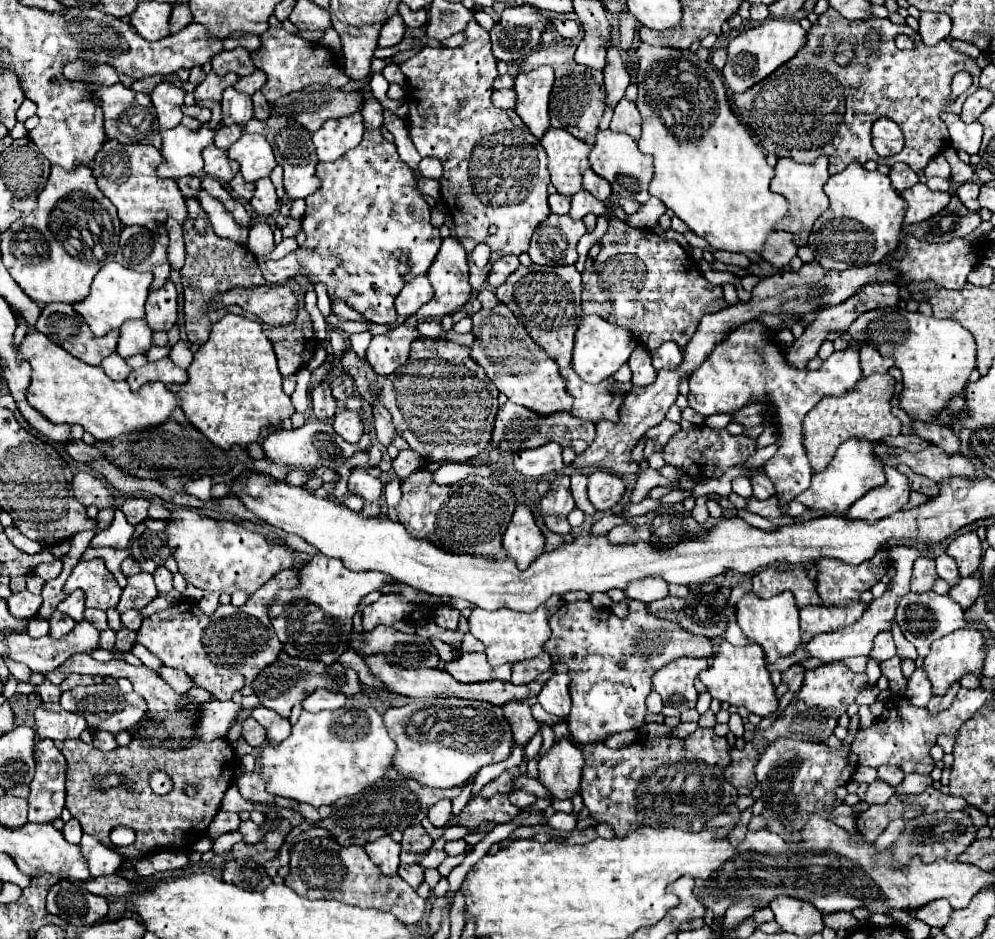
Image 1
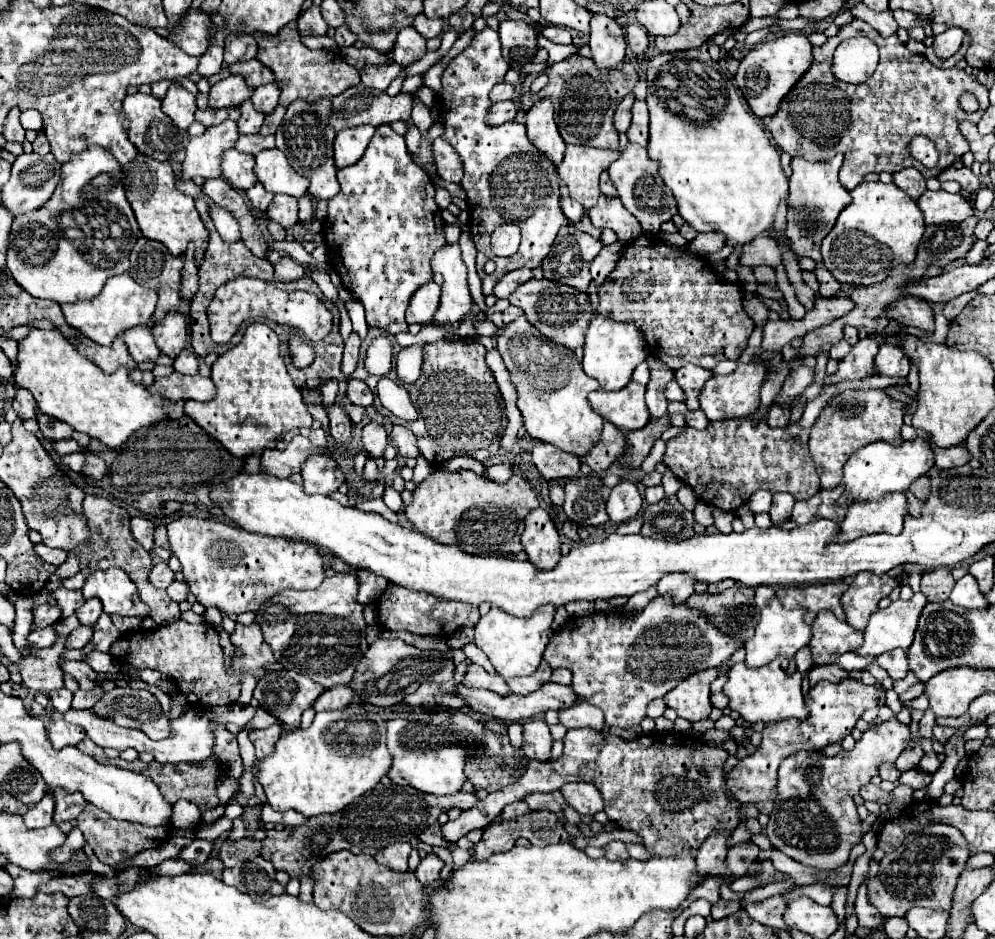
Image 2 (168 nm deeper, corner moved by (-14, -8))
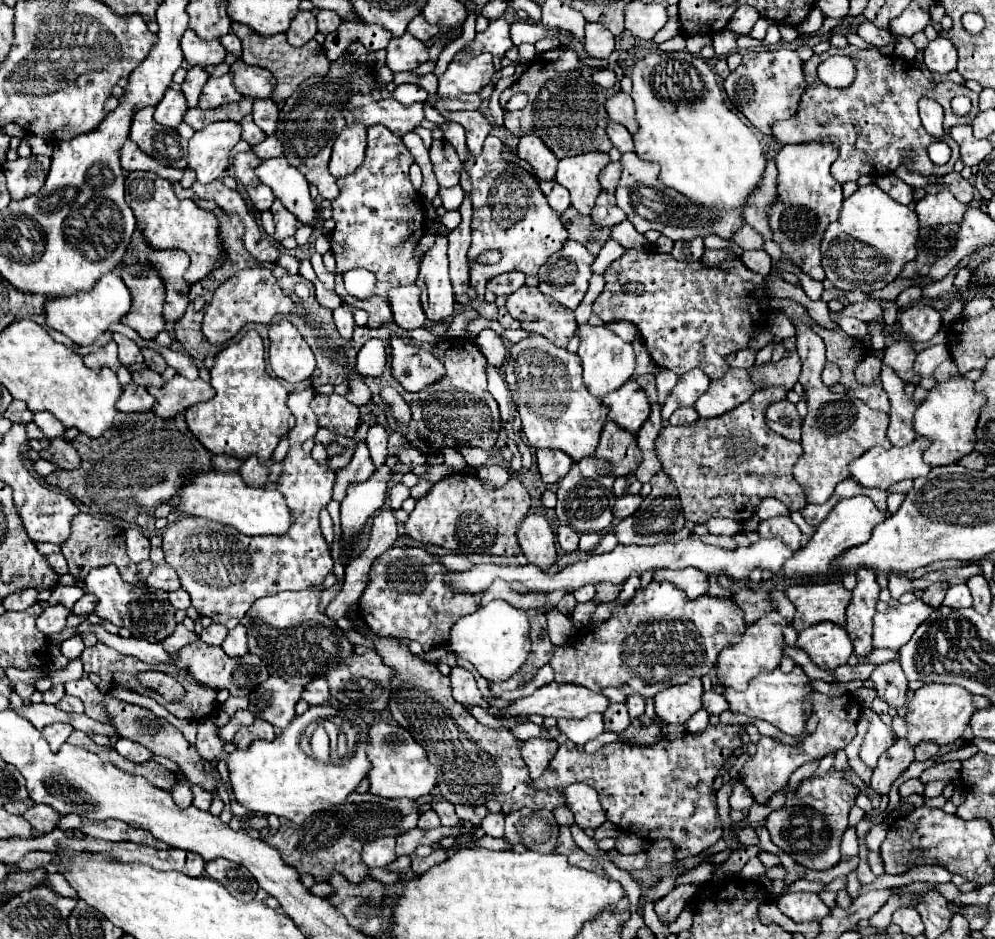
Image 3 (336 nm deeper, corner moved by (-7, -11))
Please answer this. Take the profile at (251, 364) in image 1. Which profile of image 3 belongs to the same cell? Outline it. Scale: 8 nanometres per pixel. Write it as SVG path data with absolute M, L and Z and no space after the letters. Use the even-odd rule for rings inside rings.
M247 331L239 343L229 345L215 357L211 385L217 395L207 403L197 403L185 413L189 431L213 455L227 453L237 459L257 455L261 463L269 461L277 443L293 429L295 417L287 407L285 387L265 371L263 341L257 331Z

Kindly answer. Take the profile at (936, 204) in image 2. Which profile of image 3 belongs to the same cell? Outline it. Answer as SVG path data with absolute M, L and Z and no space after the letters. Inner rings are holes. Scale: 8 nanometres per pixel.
M945 189L935 195L925 195L921 201L917 201L915 211L919 215L921 227L931 227L931 225L943 225L943 223L961 223L967 211L967 205L959 203Z

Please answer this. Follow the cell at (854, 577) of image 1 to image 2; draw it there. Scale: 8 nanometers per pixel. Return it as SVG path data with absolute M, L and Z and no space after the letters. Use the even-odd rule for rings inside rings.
M860 572L850 588L842 596L842 608L846 620L856 628L864 630L868 618L878 610L878 602L888 596L898 586L898 580L890 578L888 574L876 576L868 572Z

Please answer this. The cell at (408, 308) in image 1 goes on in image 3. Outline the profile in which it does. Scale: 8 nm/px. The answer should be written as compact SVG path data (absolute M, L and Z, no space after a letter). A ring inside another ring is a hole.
M405 285L389 291L389 305L393 309L393 319L403 329L417 329L423 327L427 317L423 313L419 301L421 289L417 285Z

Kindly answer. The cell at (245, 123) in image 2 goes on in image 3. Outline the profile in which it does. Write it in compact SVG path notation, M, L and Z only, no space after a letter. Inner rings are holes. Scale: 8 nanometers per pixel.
M247 115L243 121L241 121L241 125L243 125L243 139L253 147L253 145L259 145L267 135L255 125L255 121L253 121L253 117L251 115Z

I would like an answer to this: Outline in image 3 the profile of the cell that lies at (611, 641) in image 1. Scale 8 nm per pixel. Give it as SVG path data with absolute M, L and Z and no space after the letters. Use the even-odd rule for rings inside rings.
M651 581L647 587L637 589L633 599L627 601L623 607L615 607L611 611L611 617L603 621L597 629L579 637L575 643L557 647L549 665L553 667L555 681L559 683L581 685L597 693L605 687L619 687L625 695L641 693L645 699L649 699L665 687L681 685L693 677L707 675L717 663L717 653L723 647L735 645L743 633L745 619L741 617L741 609L737 609L737 605L729 601L729 597L705 595L691 601L675 585Z

